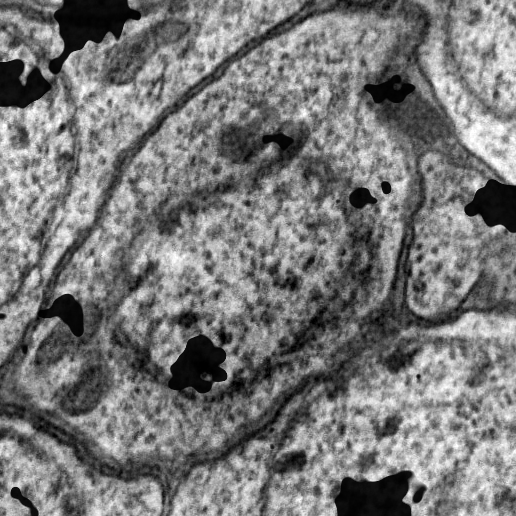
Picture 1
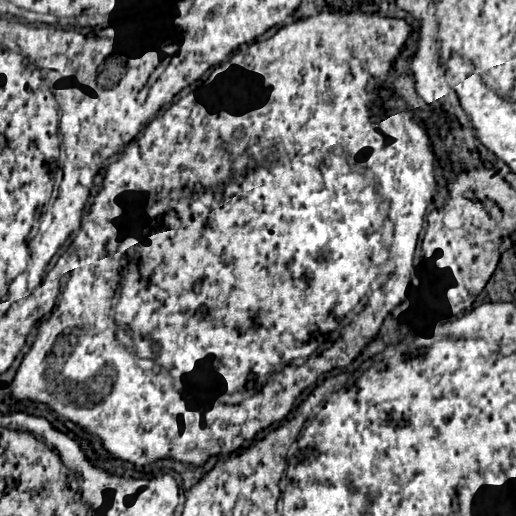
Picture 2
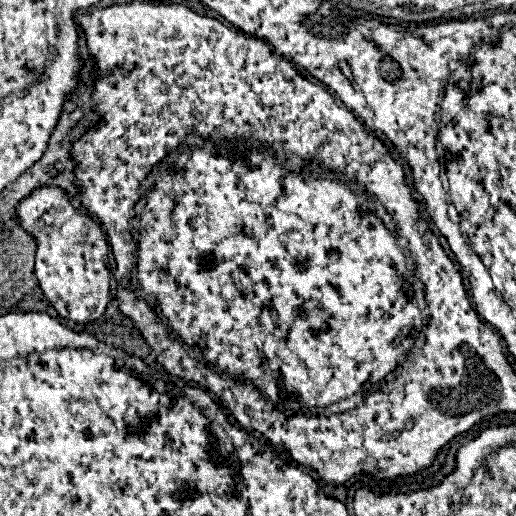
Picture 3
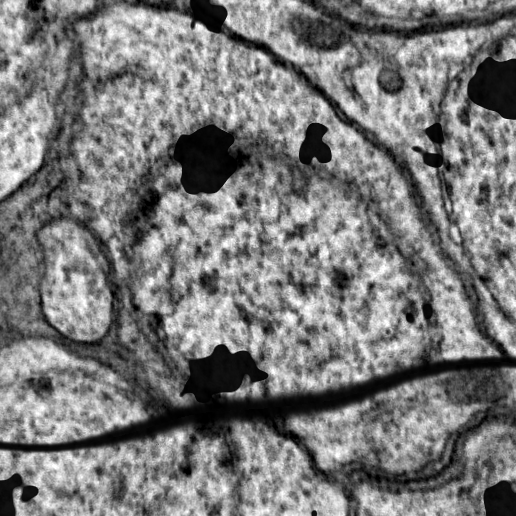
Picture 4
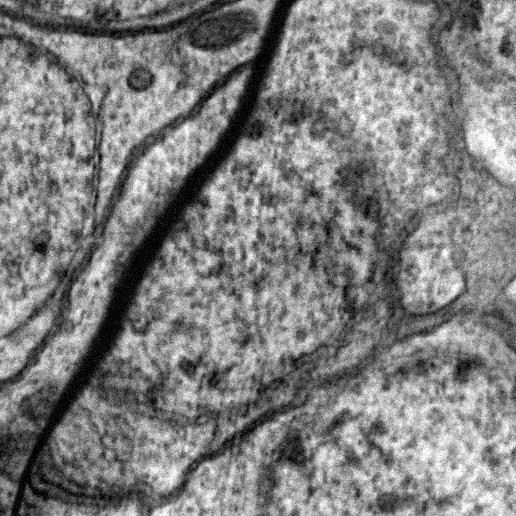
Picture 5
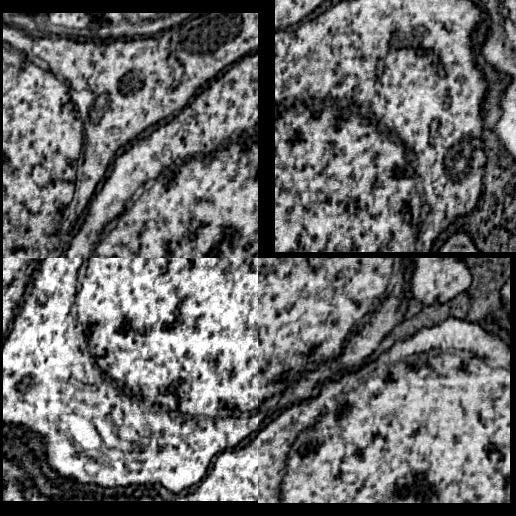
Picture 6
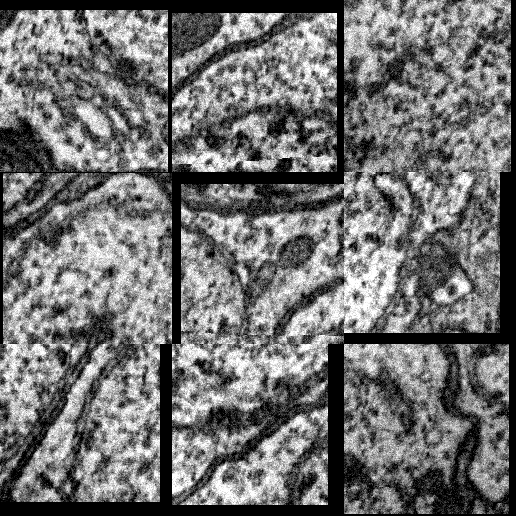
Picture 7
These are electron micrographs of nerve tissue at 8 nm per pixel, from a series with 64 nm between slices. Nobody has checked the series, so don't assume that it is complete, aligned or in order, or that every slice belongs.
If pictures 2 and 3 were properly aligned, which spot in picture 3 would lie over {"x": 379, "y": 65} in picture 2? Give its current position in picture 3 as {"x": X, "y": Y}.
{"x": 122, "y": 59}

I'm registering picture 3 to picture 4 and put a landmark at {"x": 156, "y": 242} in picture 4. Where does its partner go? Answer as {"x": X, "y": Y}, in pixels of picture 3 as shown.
{"x": 153, "y": 225}

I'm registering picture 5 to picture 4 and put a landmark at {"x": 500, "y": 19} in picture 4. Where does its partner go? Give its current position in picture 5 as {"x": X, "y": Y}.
{"x": 26, "y": 20}

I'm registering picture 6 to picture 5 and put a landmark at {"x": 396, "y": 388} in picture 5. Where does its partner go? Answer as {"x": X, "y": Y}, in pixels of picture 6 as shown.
{"x": 400, "y": 379}

